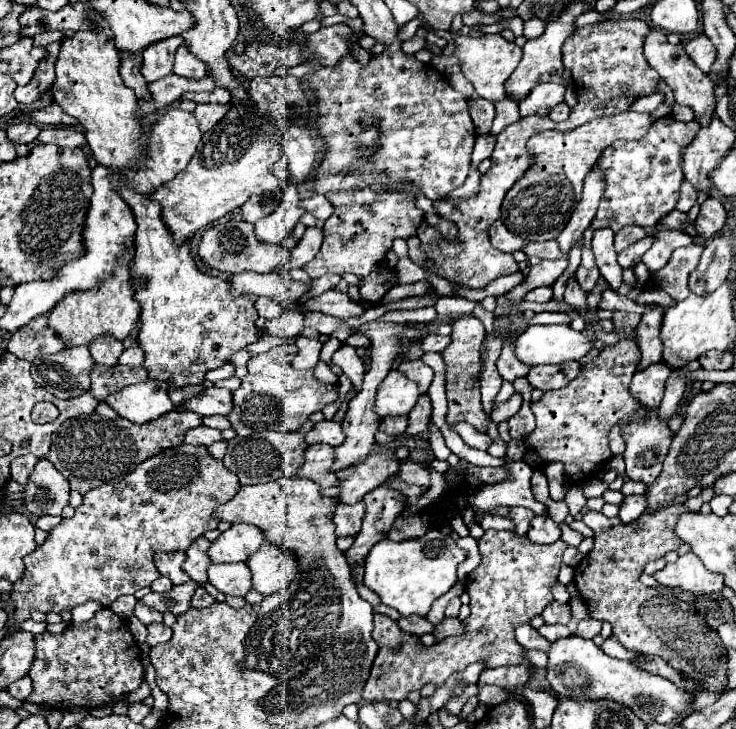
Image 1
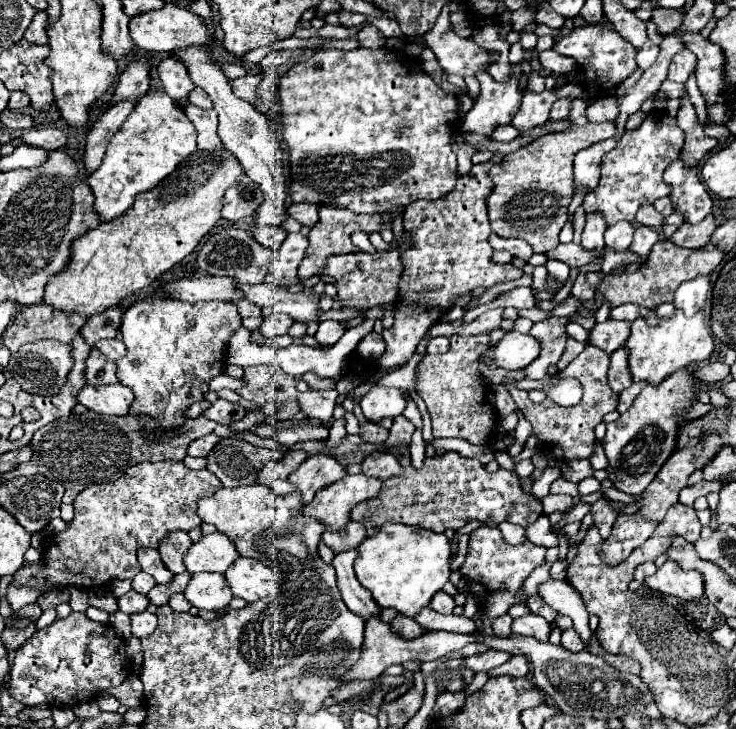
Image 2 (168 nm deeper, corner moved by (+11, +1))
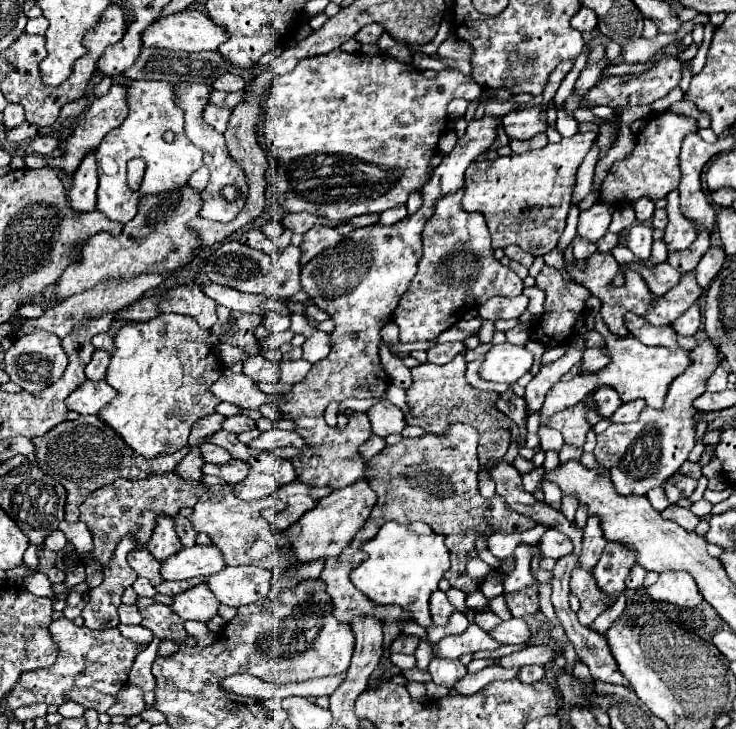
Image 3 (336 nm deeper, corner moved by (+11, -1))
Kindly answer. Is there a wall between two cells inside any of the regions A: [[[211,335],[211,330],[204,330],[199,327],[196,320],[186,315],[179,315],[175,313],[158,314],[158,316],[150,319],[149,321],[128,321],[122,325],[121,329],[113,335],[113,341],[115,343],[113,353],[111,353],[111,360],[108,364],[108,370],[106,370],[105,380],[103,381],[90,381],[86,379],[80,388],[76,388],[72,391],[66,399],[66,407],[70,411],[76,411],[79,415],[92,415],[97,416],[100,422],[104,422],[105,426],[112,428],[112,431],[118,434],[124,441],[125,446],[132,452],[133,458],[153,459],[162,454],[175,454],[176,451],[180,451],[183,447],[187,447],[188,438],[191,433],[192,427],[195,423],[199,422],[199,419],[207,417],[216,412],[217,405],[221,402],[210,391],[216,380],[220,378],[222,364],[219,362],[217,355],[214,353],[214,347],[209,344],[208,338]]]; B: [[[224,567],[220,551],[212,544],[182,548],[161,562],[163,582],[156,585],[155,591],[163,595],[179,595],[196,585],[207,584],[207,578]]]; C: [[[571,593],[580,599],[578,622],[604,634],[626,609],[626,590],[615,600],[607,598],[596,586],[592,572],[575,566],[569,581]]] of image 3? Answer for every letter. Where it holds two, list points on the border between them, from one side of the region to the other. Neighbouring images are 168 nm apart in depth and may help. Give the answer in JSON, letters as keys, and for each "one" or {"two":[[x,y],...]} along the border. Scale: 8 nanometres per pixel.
{"A":{"two":[[105,379],[116,393],[97,416]]},"B":{"two":[[206,578],[198,575],[183,580],[163,581]]},"C":{"two":[[615,601],[601,613],[589,626]]}}

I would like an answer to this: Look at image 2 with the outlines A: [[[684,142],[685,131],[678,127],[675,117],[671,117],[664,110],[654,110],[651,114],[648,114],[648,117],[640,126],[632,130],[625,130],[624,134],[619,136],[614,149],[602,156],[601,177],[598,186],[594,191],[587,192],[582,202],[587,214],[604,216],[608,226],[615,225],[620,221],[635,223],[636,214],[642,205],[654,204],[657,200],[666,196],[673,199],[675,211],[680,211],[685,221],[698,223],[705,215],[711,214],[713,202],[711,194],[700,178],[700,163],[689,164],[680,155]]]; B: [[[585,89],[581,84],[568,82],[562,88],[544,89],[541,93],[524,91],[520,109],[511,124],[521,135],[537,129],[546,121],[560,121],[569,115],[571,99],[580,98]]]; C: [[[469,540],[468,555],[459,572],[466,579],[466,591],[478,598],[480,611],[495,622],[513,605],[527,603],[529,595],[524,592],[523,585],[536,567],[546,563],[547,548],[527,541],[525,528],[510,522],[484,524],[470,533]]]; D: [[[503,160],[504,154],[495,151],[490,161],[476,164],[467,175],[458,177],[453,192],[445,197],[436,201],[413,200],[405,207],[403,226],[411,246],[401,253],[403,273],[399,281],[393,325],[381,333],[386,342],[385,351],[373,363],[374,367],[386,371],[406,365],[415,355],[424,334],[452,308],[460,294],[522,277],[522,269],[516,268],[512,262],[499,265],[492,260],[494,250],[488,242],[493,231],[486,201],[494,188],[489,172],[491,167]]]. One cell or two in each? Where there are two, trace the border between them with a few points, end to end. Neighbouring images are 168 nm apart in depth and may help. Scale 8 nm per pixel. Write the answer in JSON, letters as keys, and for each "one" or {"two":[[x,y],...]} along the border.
{"A":{"two":[[680,155],[667,166],[662,174],[663,180],[671,189],[669,195]]},"B":{"two":[[571,98],[569,96],[558,98],[550,107],[549,119]]},"C":{"two":[[497,525],[503,538],[511,544],[526,541]]},"D":"one"}

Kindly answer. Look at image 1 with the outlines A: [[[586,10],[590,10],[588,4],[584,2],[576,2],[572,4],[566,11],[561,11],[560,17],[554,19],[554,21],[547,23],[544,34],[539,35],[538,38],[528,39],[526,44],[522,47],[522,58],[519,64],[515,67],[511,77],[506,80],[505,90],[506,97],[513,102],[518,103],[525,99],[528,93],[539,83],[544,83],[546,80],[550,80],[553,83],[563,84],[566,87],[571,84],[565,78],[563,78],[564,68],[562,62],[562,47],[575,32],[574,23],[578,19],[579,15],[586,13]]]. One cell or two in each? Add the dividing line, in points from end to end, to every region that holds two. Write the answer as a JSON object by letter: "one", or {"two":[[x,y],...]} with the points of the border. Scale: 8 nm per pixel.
{"A":"one"}

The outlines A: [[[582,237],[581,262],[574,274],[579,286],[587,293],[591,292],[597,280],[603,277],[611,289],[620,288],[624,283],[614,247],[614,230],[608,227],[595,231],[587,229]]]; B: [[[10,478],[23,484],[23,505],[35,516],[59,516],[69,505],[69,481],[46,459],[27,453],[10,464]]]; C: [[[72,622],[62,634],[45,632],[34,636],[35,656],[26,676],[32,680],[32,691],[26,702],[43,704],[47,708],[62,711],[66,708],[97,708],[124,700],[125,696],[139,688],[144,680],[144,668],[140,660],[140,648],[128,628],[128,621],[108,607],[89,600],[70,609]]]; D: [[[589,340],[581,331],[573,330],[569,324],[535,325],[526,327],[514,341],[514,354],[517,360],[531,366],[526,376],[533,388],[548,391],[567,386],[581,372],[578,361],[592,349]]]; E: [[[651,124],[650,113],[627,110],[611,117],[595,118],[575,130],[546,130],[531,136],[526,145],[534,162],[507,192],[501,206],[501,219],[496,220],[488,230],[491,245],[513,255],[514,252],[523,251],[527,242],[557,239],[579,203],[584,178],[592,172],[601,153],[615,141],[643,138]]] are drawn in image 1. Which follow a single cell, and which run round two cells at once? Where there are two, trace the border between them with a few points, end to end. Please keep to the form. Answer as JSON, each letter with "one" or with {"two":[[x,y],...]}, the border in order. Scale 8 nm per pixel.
{"A":{"two":[[594,231],[590,242],[591,251],[601,276]]},"B":{"two":[[38,459],[32,467],[25,485]]},"C":{"two":[[102,607],[85,623],[75,624],[71,622]]},"D":{"two":[[577,361],[568,360],[558,364],[537,364],[532,367]]},"E":{"two":[[501,219],[502,223],[512,233],[516,233],[527,241]]}}

